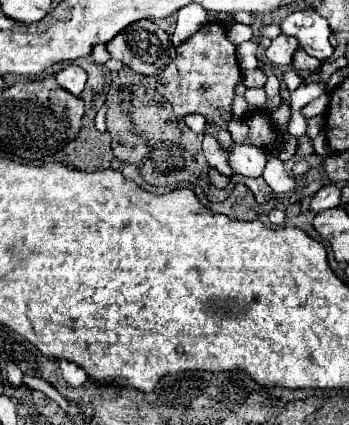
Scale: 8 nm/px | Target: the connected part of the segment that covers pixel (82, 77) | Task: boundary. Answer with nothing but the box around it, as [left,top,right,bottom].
[56,64,88,96]

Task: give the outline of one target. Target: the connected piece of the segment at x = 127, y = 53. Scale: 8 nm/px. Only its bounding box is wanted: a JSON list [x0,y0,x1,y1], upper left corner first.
[108,20,170,76]

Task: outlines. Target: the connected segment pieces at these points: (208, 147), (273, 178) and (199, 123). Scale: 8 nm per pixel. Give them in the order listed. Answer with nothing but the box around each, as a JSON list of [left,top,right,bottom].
[[204,134,234,176],[262,162,296,198],[184,114,206,132]]

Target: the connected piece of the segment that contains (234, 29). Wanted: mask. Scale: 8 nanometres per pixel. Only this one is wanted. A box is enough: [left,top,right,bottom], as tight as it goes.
[228,22,254,46]

